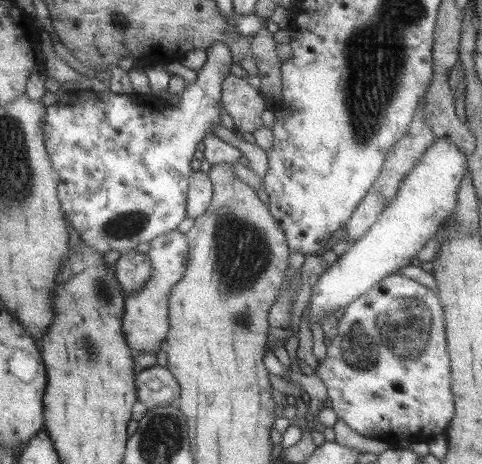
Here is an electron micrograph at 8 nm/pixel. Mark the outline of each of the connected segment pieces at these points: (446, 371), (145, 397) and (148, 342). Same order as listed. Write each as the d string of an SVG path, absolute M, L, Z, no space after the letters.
M391 273L390 276L386 276L372 290L350 303L345 308L342 319L338 321L338 335L331 339L331 344L327 346L325 359L319 361L319 365L313 372L324 381L328 391L328 399L332 402L332 408L337 417L346 422L354 432L391 445L395 445L400 440L410 440L412 443L428 443L436 436L447 434L448 423L455 415L455 402L451 389L453 378L451 358L447 351L446 323L444 309L438 293L434 293L432 289L428 289L420 282L398 273Z
M158 364L136 372L137 400L151 409L168 406L181 396L181 388L170 370Z
M178 230L162 234L149 243L148 255L153 266L151 279L139 292L126 296L122 321L125 339L133 350L134 356L138 352L144 354L163 348L170 330L168 295L173 284L176 284L184 274L188 260L188 241L185 234Z

